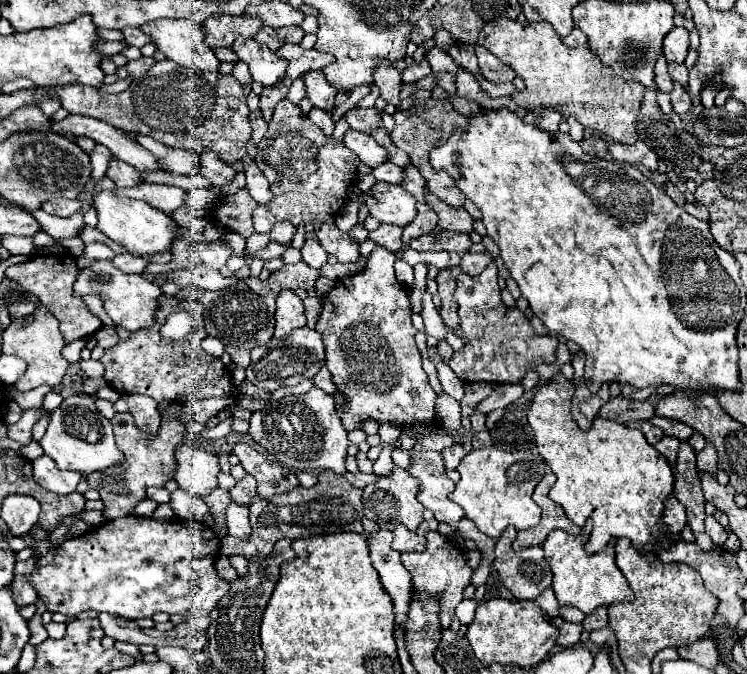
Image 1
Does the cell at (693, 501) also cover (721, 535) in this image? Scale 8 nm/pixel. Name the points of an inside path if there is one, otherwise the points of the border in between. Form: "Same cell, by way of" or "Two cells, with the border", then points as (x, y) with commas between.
Two cells, with the border (706, 516), (706, 518), (704, 519), (705, 530), (706, 533), (711, 537), (711, 540), (716, 544), (716, 546)

